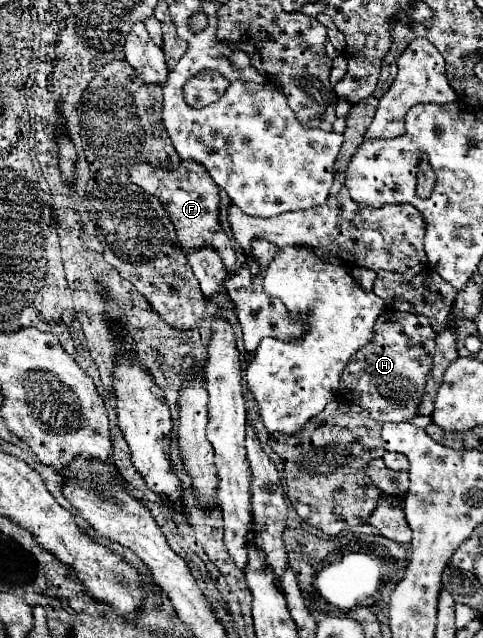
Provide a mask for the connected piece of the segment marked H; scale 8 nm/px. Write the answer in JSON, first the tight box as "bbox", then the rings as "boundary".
{"bbox":[340,311,434,421],"boundary":[[[384,311],[374,325],[372,341],[352,355],[346,363],[340,393],[350,393],[362,409],[370,411],[376,421],[412,421],[416,417],[416,403],[424,393],[424,379],[432,367],[434,337],[428,319],[424,315],[412,315],[406,311]]]}

